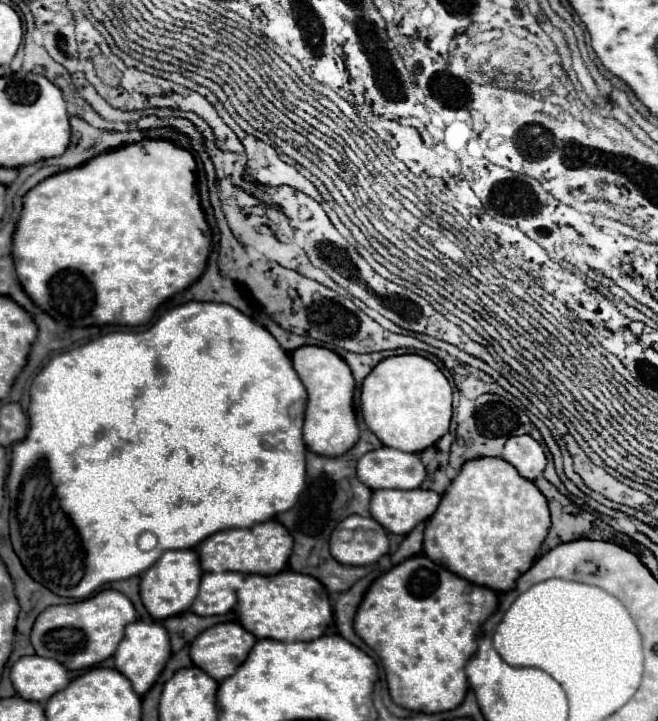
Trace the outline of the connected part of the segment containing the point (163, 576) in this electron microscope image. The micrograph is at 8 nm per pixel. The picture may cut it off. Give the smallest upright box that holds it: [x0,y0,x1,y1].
[141,550,201,620]

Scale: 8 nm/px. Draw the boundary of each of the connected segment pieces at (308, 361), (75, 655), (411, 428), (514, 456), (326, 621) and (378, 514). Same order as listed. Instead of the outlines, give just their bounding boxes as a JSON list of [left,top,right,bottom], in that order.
[[291,346,359,456],[31,590,135,670],[363,354,451,454],[501,436,547,482],[229,572,333,642],[371,490,441,534]]

